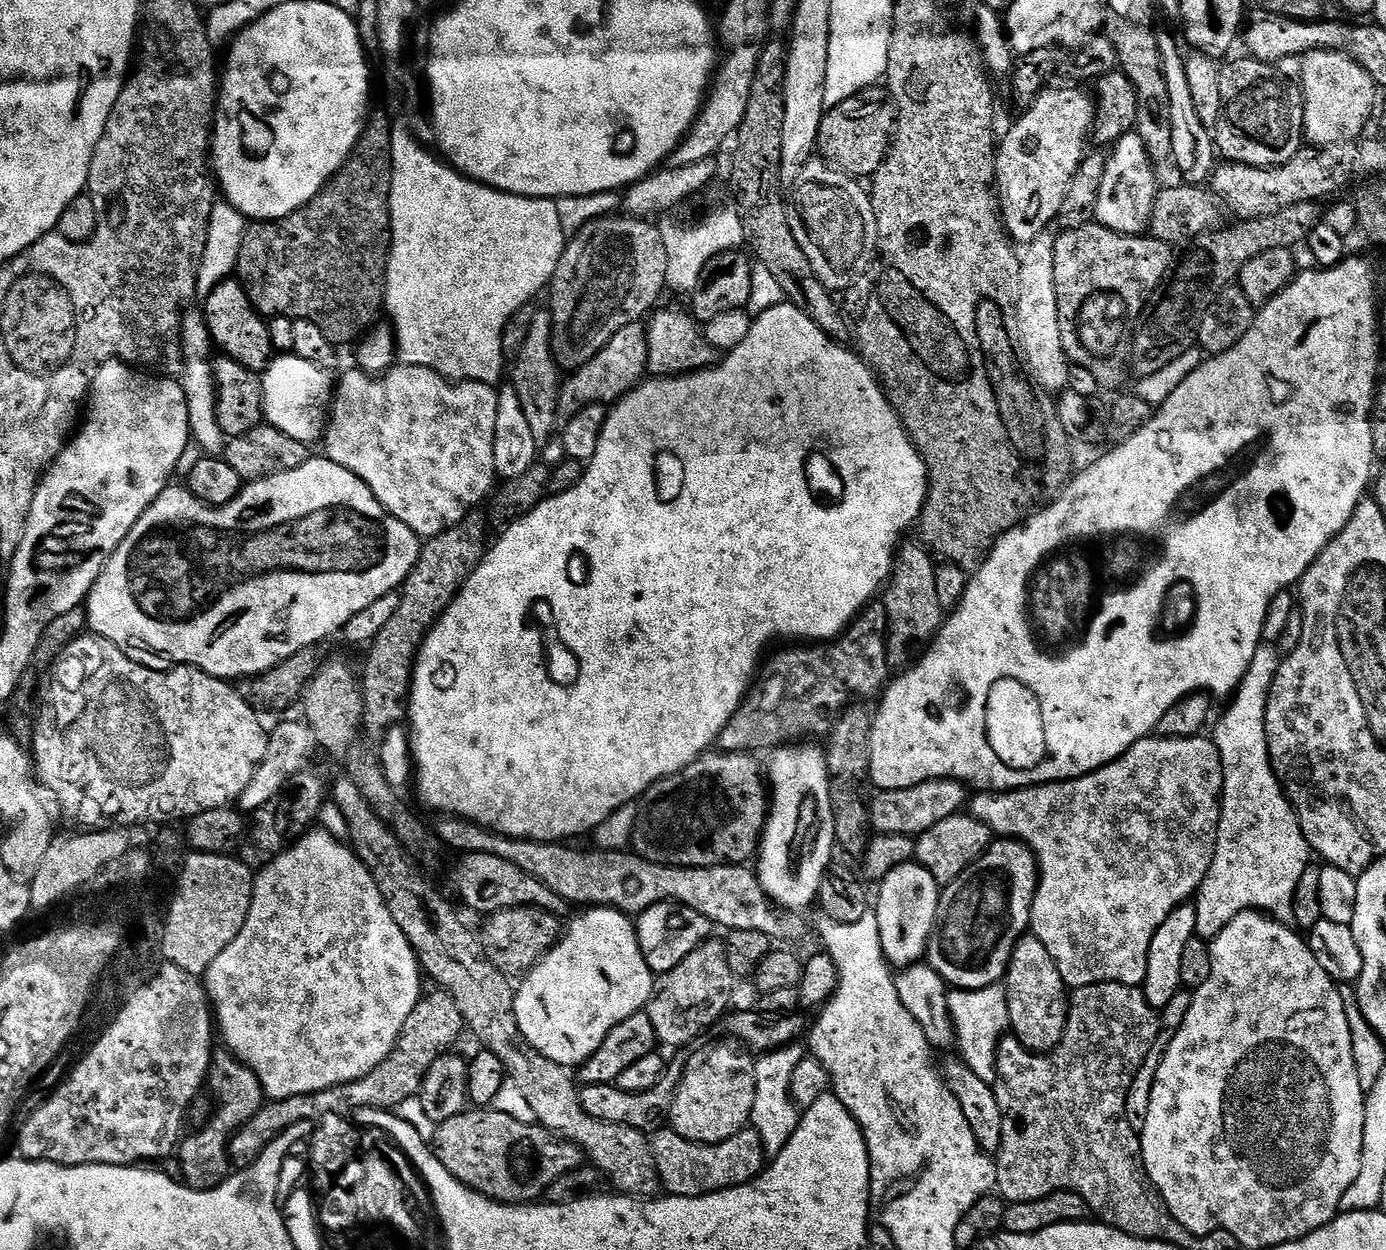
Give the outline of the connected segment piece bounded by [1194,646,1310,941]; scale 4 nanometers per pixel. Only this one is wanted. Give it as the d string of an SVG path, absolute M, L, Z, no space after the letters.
M1272 646L1257 648L1245 676L1231 697L1228 717L1216 728L1214 743L1224 771L1224 791L1220 794L1220 821L1216 831L1216 850L1212 865L1194 900L1196 909L1196 936L1211 941L1238 914L1249 910L1271 914L1285 922L1292 920L1292 899L1298 878L1310 867L1310 849L1300 829L1296 811L1284 795L1276 771L1272 769L1266 742L1266 706L1272 678L1276 675L1281 657Z

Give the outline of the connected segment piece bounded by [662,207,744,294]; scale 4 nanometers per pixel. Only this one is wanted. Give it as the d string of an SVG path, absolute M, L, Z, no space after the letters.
M731 207L724 208L721 212L712 212L705 220L700 220L697 224L692 224L689 228L683 228L680 224L663 225L664 245L666 246L666 278L668 279L667 287L672 288L676 292L685 292L691 294L696 291L696 287L702 283L700 275L706 266L706 262L710 262L710 258L714 258L723 252L731 252L739 249L744 244L744 231L742 230L742 222L738 218L738 214Z

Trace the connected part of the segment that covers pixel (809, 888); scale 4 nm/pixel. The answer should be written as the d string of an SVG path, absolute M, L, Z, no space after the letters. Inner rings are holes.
M804 746L781 747L784 749L772 760L770 811L764 824L764 835L760 837L758 845L760 861L754 864L755 874L769 901L784 910L804 910L800 908L806 907L811 900L813 903L818 892L817 882L824 879L824 867L832 860L832 848L837 847L824 752L821 749L800 747ZM808 796L812 796L813 802L820 807L820 833L816 836L812 853L797 866L796 872L792 872L792 843L800 832L800 815L804 812Z

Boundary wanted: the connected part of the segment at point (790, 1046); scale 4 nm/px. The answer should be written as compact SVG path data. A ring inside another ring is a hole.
M789 1042L763 1053L756 1060L756 1089L750 1124L759 1134L765 1153L772 1158L783 1150L786 1142L790 1142L790 1138L794 1138L794 1134L800 1129L802 1113L792 1100L791 1074L806 1058L805 1049L801 1048L796 1042Z

